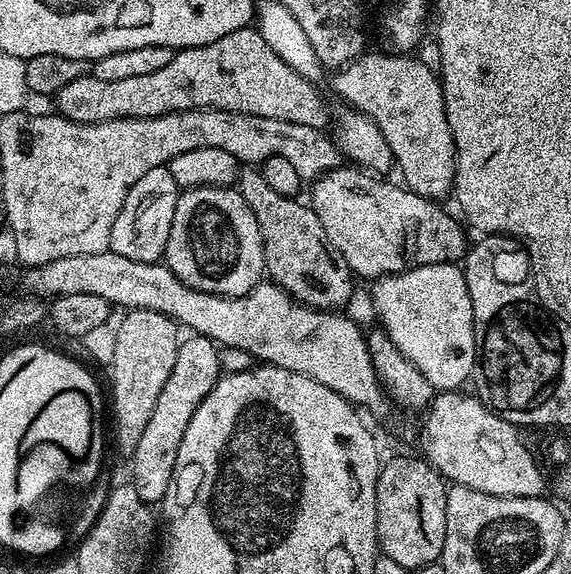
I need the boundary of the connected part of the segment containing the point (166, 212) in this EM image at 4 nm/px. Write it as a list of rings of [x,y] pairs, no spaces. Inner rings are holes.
[[[166,166],[145,172],[145,176],[129,188],[129,196],[125,196],[125,204],[121,204],[117,220],[113,220],[113,232],[109,232],[111,250],[129,260],[160,261],[167,252],[169,228],[173,228],[173,212],[177,212],[180,193],[181,187]]]

